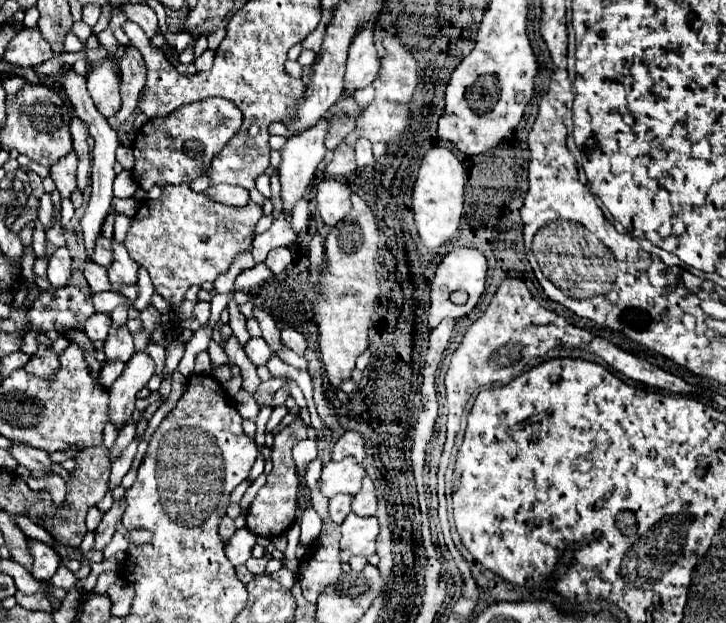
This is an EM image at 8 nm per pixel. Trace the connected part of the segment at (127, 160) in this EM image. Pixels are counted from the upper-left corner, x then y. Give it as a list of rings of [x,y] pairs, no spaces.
[[[119,147],[116,151],[116,160],[123,166],[126,170],[132,170],[134,167],[134,155],[131,151],[131,147]]]

